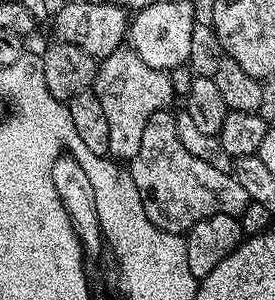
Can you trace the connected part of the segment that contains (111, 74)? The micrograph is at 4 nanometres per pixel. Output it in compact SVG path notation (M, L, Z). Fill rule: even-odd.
M122 48L116 50L111 56L100 59L97 67L97 78L91 87L97 95L99 104L103 104L103 112L107 116L113 116L113 110L117 110L117 116L121 116L121 150L129 152L129 160L139 152L139 144L143 144L143 128L147 128L147 120L155 116L155 112L166 109L173 98L173 82L168 73L156 70L147 64L132 49ZM129 126L129 148L127 144L127 132Z

